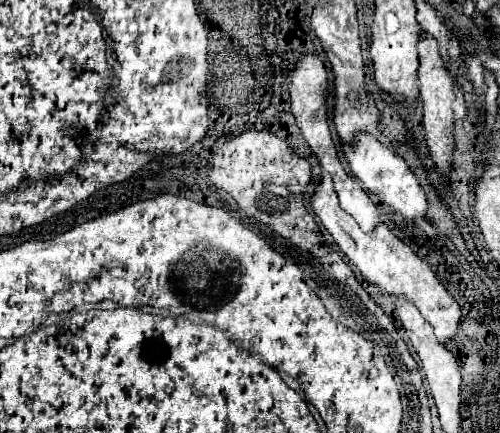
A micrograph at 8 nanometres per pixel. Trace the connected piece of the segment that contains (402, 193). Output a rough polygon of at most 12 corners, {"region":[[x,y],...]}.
{"region":[[374,135],[344,143],[354,177],[406,219],[428,197],[406,161]]}

